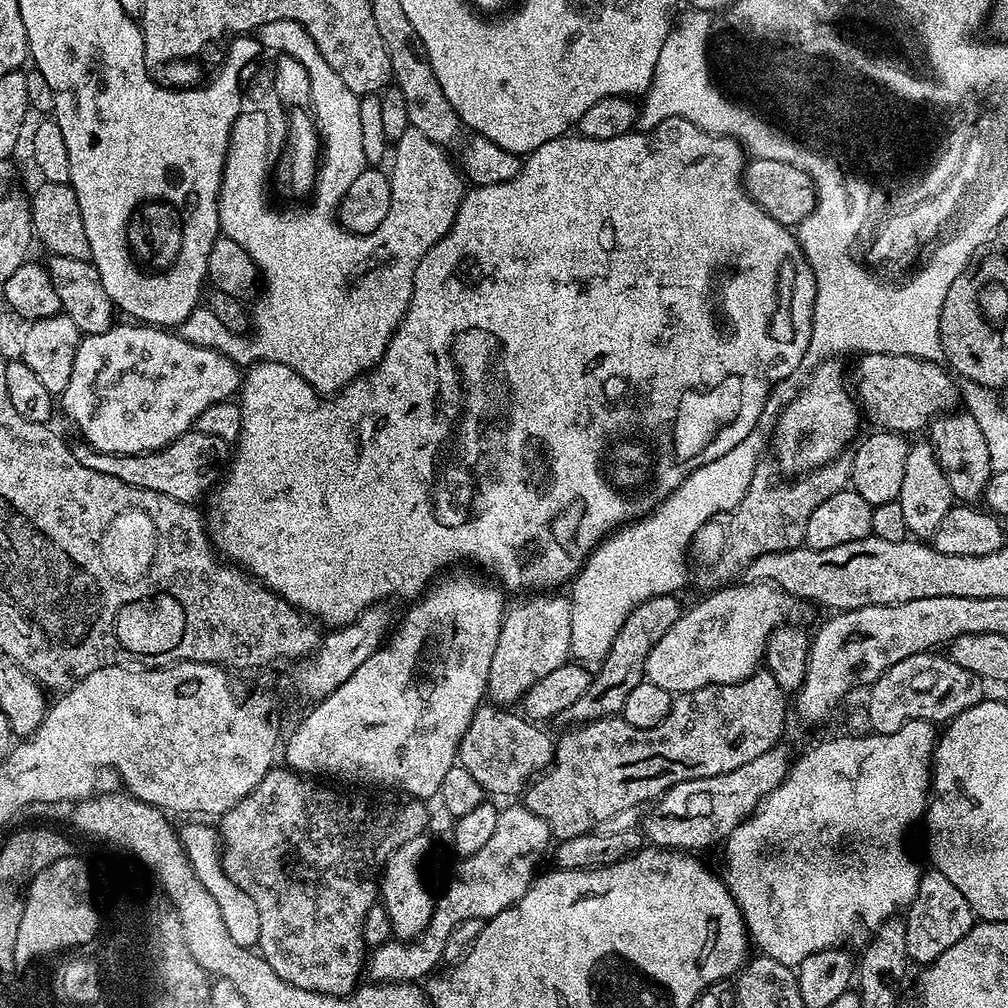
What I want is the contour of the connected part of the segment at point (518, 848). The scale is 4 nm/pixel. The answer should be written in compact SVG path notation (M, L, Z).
M523 806L501 807L498 827L494 830L490 842L486 842L486 846L482 846L482 850L478 850L478 854L465 856L455 861L457 863L456 873L449 878L448 885L435 897L428 929L415 942L389 942L373 947L366 960L367 975L373 981L381 984L406 984L423 981L429 974L435 973L437 971L436 963L438 965L441 963L444 954L446 938L450 938L450 934L454 934L456 927L470 918L478 918L485 922L493 920L498 914L502 914L502 910L506 910L512 904L520 901L522 894L526 894L526 890L532 885L534 873L537 871L537 869L535 870L536 863L543 858L548 843L550 843L550 848L553 840L552 831L548 829L546 822L542 822L542 818L538 818L538 814L534 814Z

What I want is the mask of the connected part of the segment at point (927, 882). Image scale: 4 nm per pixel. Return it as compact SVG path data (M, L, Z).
M935 870L925 871L918 882L918 894L914 894L906 909L906 950L913 965L927 966L939 956L946 954L954 942L958 942L970 931L974 923L974 913L970 902L962 898L962 890L946 878L946 874Z

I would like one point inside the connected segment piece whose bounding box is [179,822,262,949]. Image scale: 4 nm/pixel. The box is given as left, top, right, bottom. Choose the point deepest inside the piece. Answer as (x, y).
(201, 843)

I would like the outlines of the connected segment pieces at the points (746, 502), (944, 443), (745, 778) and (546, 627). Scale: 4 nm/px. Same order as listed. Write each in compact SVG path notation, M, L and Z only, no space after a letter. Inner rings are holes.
M848 454L837 456L813 472L788 479L782 478L781 473L769 464L761 462L756 465L742 502L738 502L738 506L731 511L732 517L726 525L725 532L728 533L724 536L724 545L721 546L720 557L712 568L713 585L731 585L737 578L743 577L750 562L754 562L754 558L762 558L762 554L801 547L806 538L806 522L810 522L810 514L814 514L814 510L818 510L818 506L822 506L826 498L845 491L852 478L852 458ZM776 528L780 528L780 541L776 541Z
M958 410L935 417L929 423L928 434L930 434L930 437L928 437L929 443L932 444L939 464L943 467L953 497L964 504L972 504L979 501L983 497L984 488L987 486L989 478L993 474L990 449L988 449L988 442L986 442L986 437L984 437L980 425L966 411Z
M777 746L738 766L738 770L730 770L730 774L714 774L710 778L678 782L673 788L666 789L647 809L648 817L642 820L647 839L657 848L673 850L696 850L692 848L719 845L788 777L793 760L794 756L784 746Z
M528 594L516 605L509 607L504 613L504 628L498 634L498 647L494 649L494 662L490 662L490 678L487 695L492 696L497 705L512 706L512 703L523 701L524 695L534 686L534 682L546 678L558 666L569 663L572 655L570 646L570 626L572 625L572 602L567 595L560 594Z

